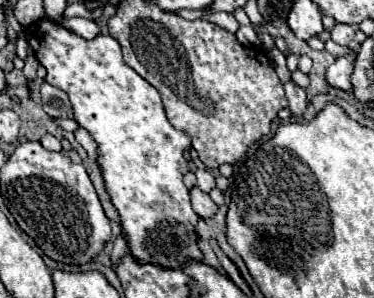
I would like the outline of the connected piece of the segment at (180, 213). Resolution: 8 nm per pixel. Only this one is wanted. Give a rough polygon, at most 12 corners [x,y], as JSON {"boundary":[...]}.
{"boundary":[[25,29],[99,145],[129,253],[201,259],[191,147],[111,35]]}

